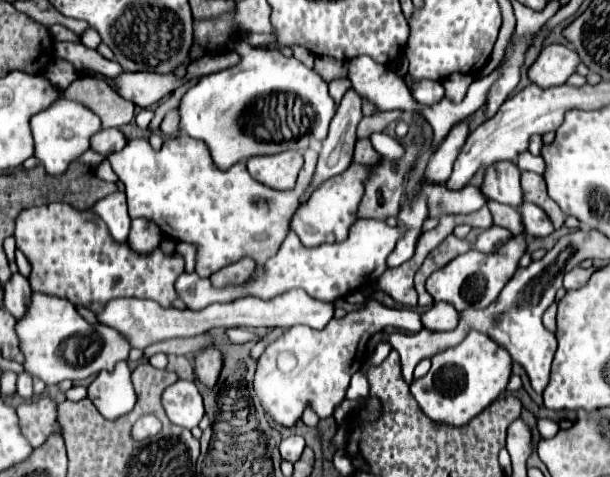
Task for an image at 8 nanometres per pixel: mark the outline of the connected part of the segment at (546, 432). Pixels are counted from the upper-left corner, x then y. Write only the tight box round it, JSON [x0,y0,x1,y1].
[537,417,560,439]

